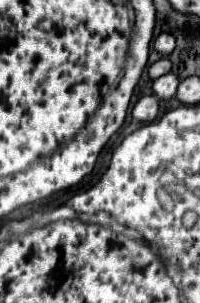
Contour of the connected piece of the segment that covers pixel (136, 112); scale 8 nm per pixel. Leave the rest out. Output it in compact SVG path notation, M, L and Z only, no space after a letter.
M146 95L142 97L134 109L132 109L132 117L136 121L142 121L142 123L152 123L156 117L158 117L158 111L160 111L160 105L158 105L158 99L154 95Z

